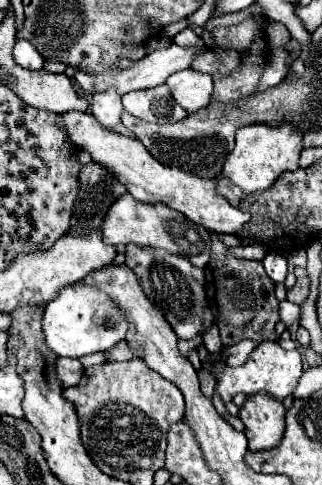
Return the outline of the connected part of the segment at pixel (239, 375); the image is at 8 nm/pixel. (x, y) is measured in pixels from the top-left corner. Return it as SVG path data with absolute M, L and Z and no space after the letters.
M261 342L247 358L247 362L239 368L231 368L225 366L223 376L217 384L217 390L223 398L223 402L229 402L235 394L243 392L243 394L255 394L255 392L269 392L273 394L277 400L283 400L285 396L289 396L295 388L297 382L303 374L303 364L301 364L301 356L297 350L283 350L277 342Z

